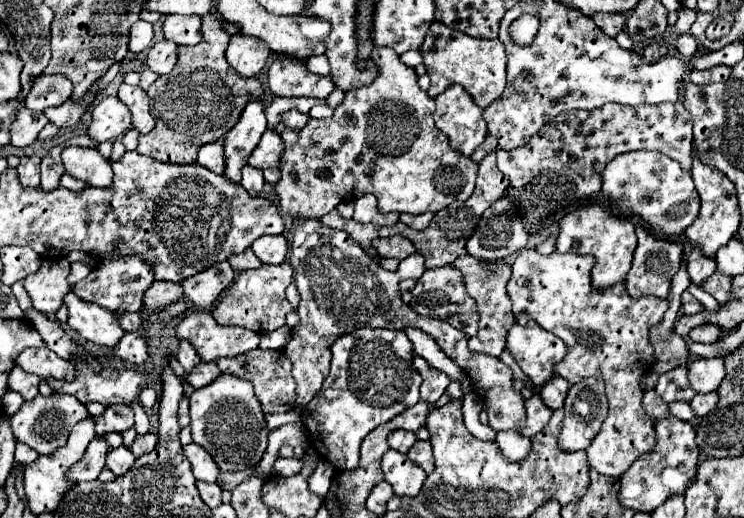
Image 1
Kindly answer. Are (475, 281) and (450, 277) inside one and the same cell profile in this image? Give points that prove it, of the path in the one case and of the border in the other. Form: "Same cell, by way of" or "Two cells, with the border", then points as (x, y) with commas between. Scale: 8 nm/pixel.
Two cells, with the border (452, 264), (463, 273), (468, 295), (476, 301), (477, 310), (479, 310), (480, 314), (478, 334), (475, 337), (469, 338)

